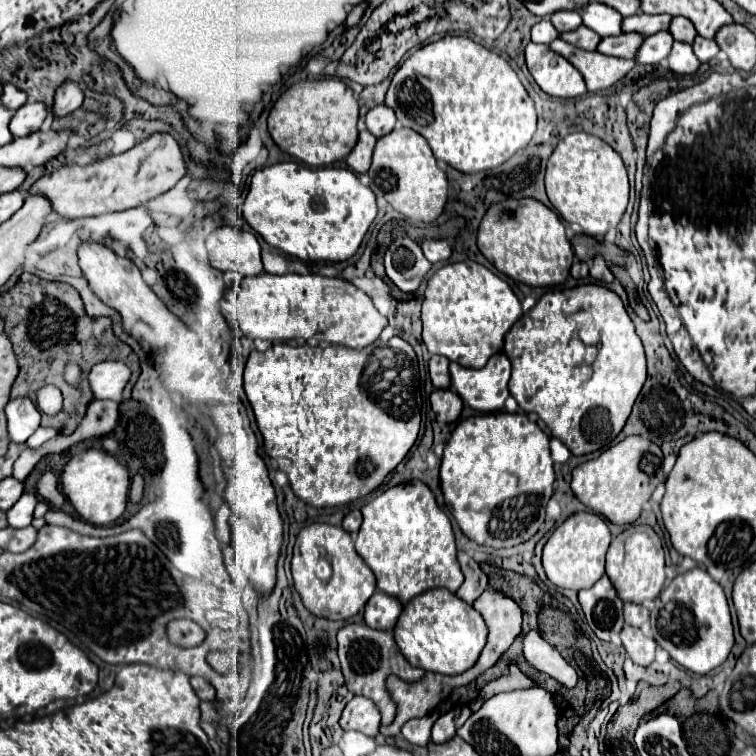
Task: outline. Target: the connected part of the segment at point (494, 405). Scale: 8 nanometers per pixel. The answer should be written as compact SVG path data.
M504 352L494 354L480 370L464 368L450 362L452 388L458 396L478 412L496 412L504 408L510 380L510 360Z

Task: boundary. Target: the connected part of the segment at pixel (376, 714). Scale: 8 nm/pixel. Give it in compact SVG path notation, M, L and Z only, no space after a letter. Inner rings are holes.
M354 696L340 718L340 726L344 730L358 730L370 738L376 738L380 732L380 710L376 704L364 696Z

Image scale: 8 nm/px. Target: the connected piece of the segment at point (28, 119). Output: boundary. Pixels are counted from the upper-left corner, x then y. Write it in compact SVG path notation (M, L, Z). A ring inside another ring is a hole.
M26 102L22 108L18 108L10 120L10 132L12 136L28 136L36 130L40 130L44 118L48 116L48 110L42 102Z

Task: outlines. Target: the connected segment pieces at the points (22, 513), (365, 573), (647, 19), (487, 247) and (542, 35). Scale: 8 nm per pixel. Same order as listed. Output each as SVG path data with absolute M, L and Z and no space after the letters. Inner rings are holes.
M22 494L20 500L6 512L8 524L10 524L12 528L30 526L30 522L32 522L32 512L34 512L36 502L38 502L38 500L36 500L34 494Z
M320 522L300 530L292 556L292 578L304 606L314 616L326 620L348 620L356 616L372 592L376 592L374 572L354 550L352 536L344 528Z
M634 14L624 18L622 22L622 30L624 32L640 32L644 36L652 36L660 30L668 30L672 22L672 16L668 14L660 14L660 16L650 16L650 14Z
M510 198L492 204L478 228L478 248L500 272L528 286L562 284L574 260L572 246L558 214L532 198Z
M548 18L540 20L540 22L532 28L532 42L550 44L554 38L558 38L558 30L552 26L552 22L550 22Z

